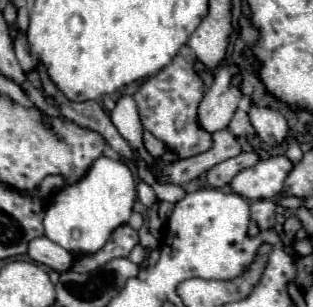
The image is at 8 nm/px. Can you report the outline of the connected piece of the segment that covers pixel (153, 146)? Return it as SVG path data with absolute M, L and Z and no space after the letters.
M144 131L144 147L148 149L148 153L150 153L152 157L162 157L166 151L170 151L170 149L166 147L166 143L162 143L160 139L156 139L150 131Z

